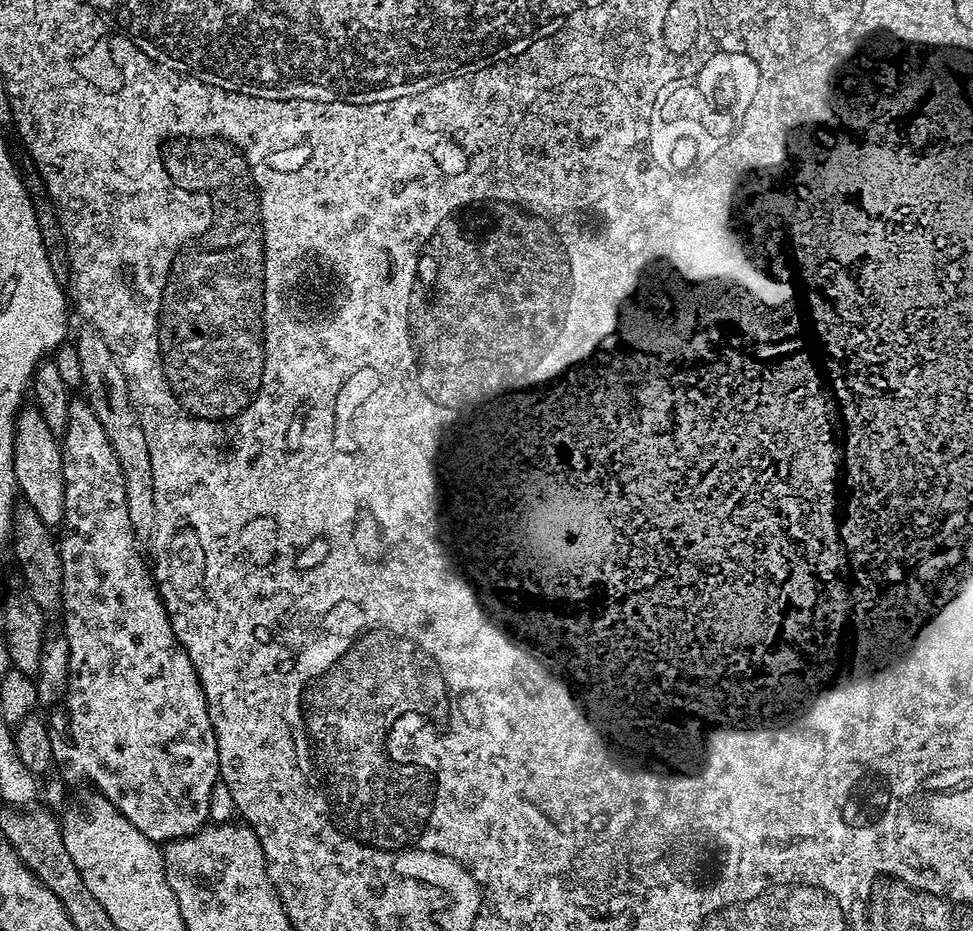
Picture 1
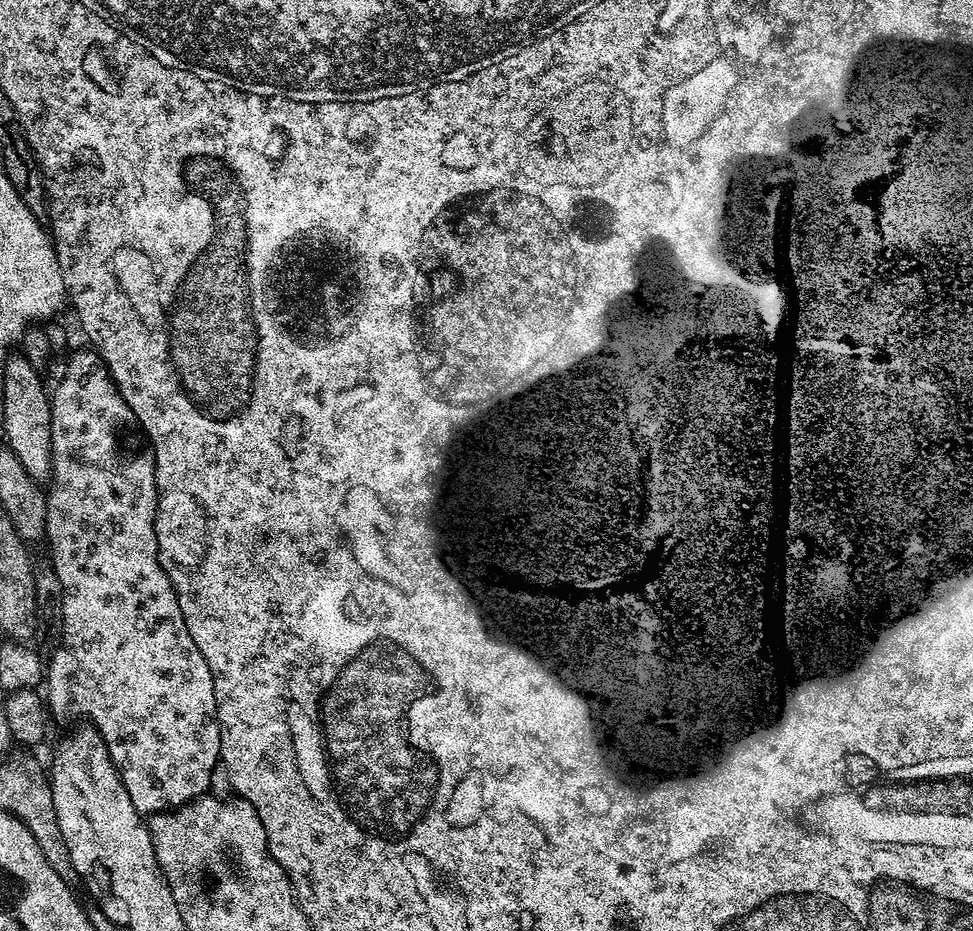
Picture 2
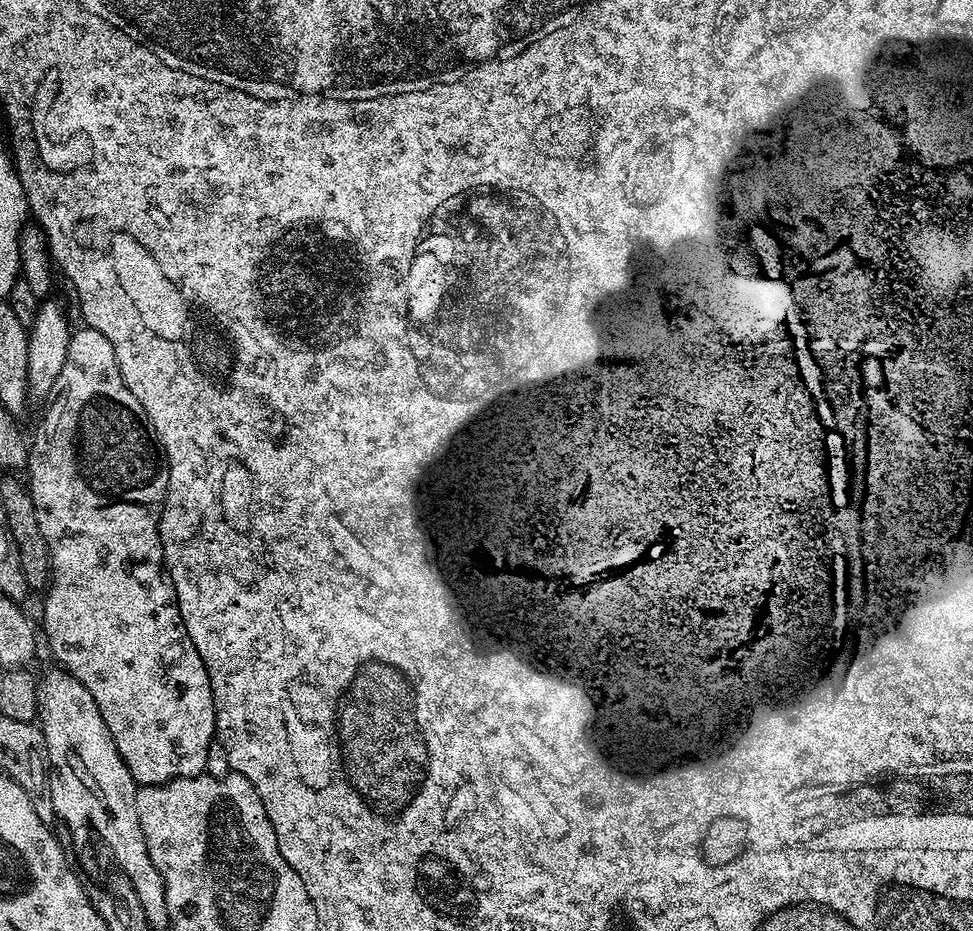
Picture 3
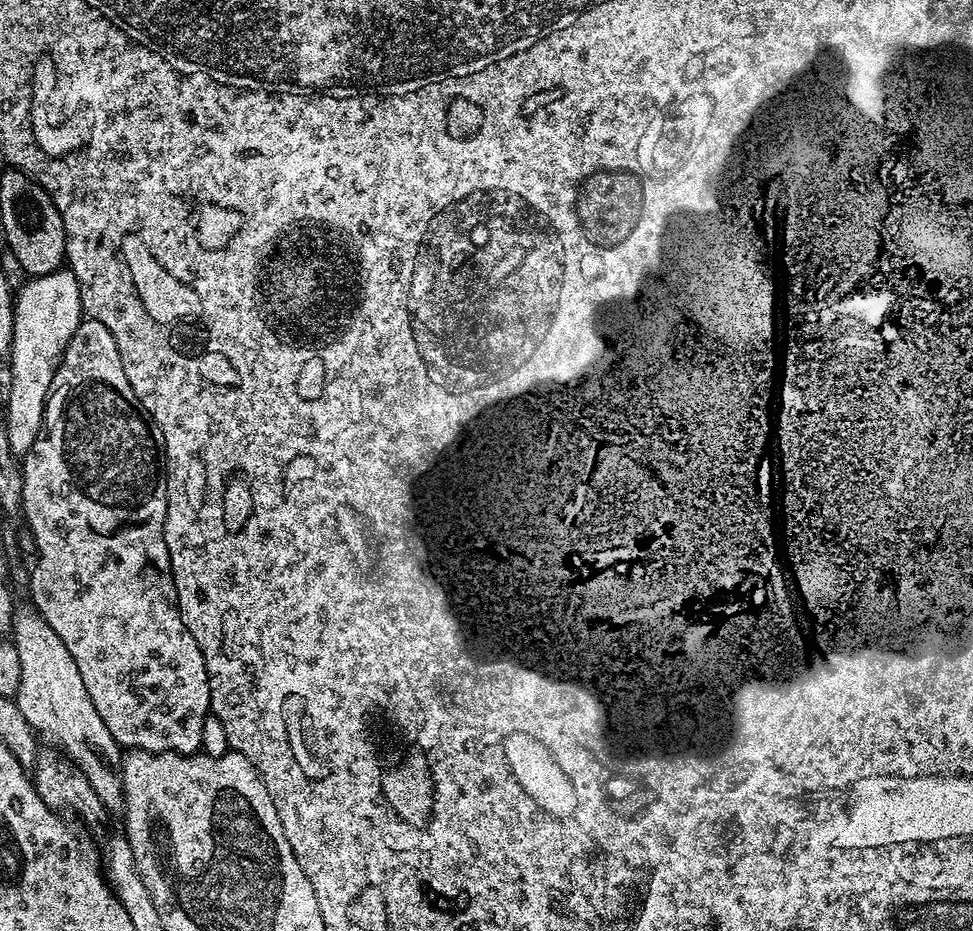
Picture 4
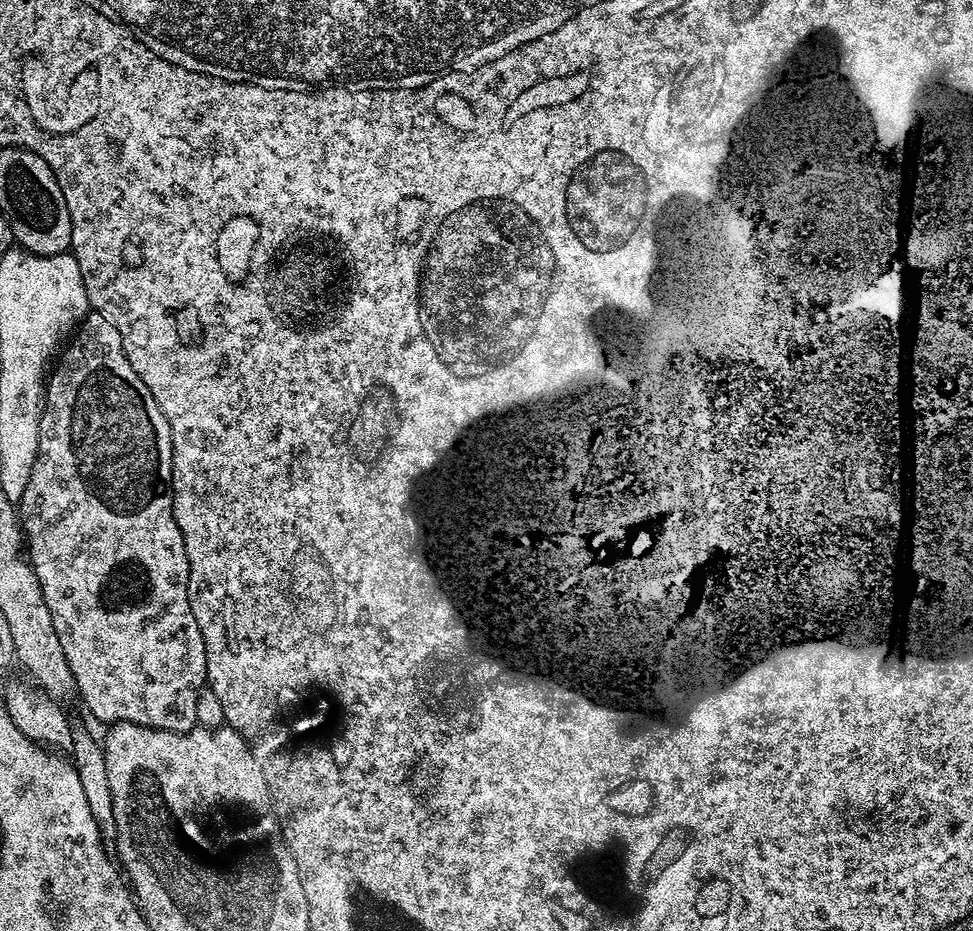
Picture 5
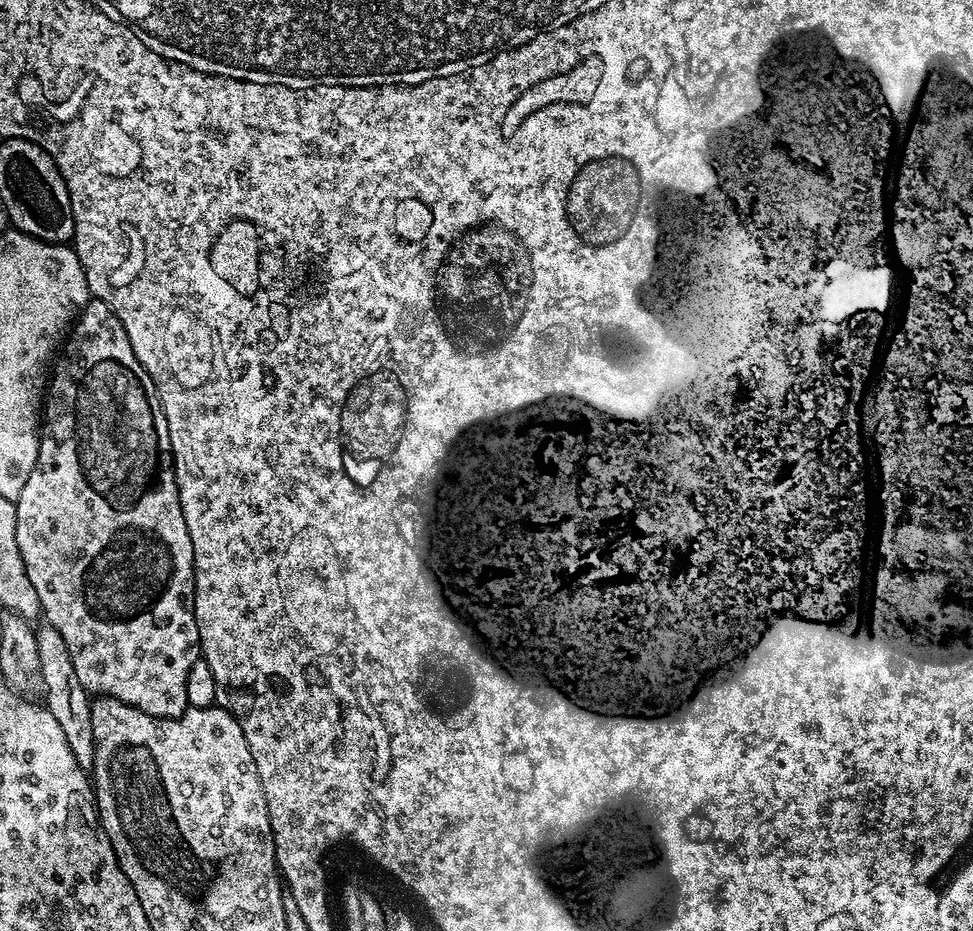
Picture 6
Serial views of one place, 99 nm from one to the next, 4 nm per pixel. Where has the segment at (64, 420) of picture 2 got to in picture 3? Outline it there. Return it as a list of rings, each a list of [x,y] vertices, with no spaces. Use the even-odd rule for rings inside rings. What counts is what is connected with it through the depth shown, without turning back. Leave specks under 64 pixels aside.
[[[80,326],[80,329],[77,327],[73,331],[70,346],[66,350],[66,366],[62,366],[62,374],[56,383],[54,395],[47,401],[46,407],[48,409],[44,412],[44,429],[30,440],[26,483],[28,493],[32,495],[34,510],[38,514],[38,530],[42,530],[42,538],[52,559],[52,578],[43,597],[45,600],[42,632],[43,635],[44,632],[48,635],[48,648],[56,659],[53,661],[62,666],[65,672],[78,678],[78,682],[82,682],[86,690],[90,690],[94,702],[98,702],[98,710],[102,710],[102,718],[106,718],[106,726],[114,738],[114,746],[118,746],[118,754],[122,754],[137,785],[167,784],[180,776],[201,775],[205,771],[207,750],[212,741],[216,740],[216,707],[208,671],[194,642],[190,642],[190,638],[184,632],[180,607],[174,603],[172,581],[168,579],[164,567],[159,527],[164,491],[168,489],[168,466],[157,441],[156,431],[146,418],[146,410],[142,410],[142,402],[138,402],[138,398],[130,394],[126,382],[122,382],[122,370],[118,370],[114,346],[110,346],[109,340],[103,334],[98,334],[98,330]]]

